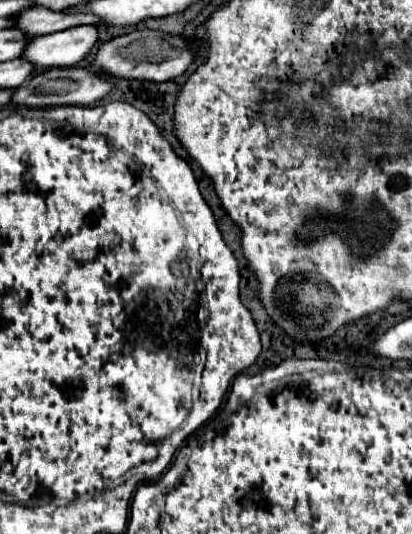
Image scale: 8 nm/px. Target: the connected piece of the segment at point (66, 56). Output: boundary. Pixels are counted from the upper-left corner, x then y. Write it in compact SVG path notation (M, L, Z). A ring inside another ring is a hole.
M77 25L59 33L27 39L21 59L35 67L71 67L81 61L97 41L95 25Z

